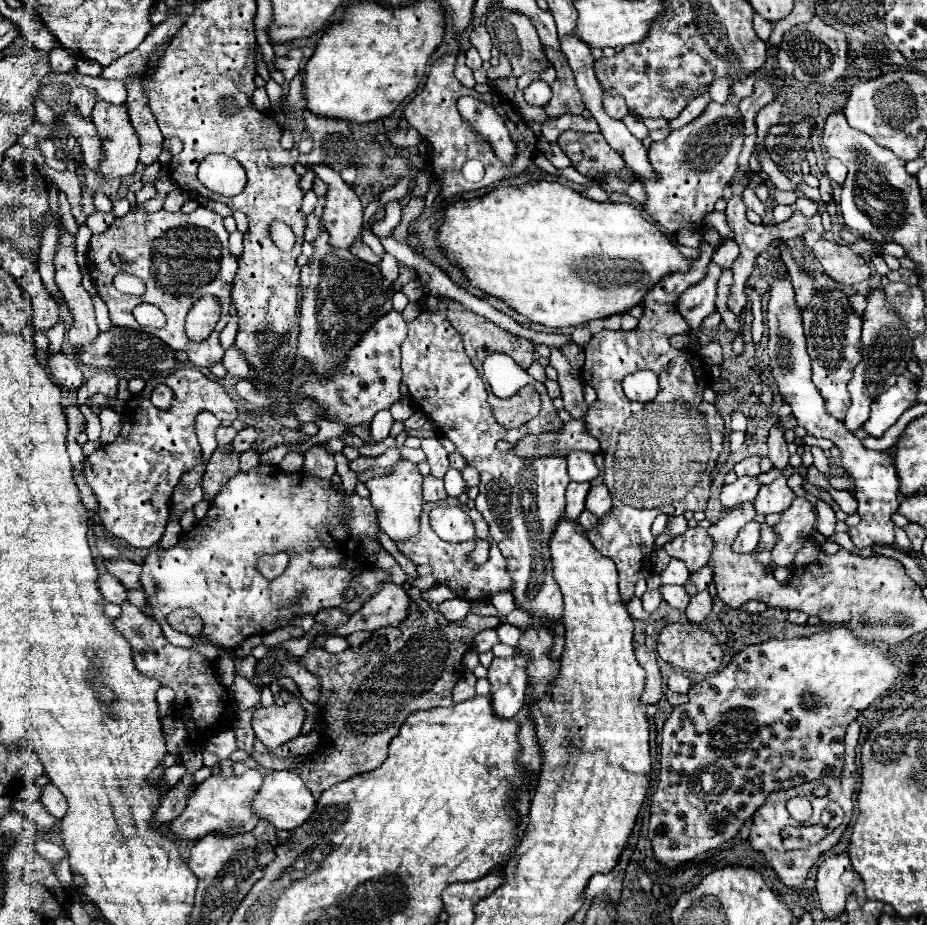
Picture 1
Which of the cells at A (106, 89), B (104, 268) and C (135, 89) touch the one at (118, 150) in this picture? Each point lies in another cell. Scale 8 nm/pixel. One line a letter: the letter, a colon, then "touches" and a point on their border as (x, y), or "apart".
A: touches (111, 103)
B: apart
C: touches (134, 132)

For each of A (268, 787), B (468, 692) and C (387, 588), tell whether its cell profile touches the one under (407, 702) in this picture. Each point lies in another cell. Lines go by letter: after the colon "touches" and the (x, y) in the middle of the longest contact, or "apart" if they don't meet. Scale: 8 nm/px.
A: touches (299, 776)
B: touches (453, 688)
C: touches (391, 624)

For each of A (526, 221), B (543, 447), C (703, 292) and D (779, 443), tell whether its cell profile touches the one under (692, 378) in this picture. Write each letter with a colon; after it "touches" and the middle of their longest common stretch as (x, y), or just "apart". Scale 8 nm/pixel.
A: touches (664, 278)
B: touches (591, 433)
C: touches (685, 291)
D: apart

